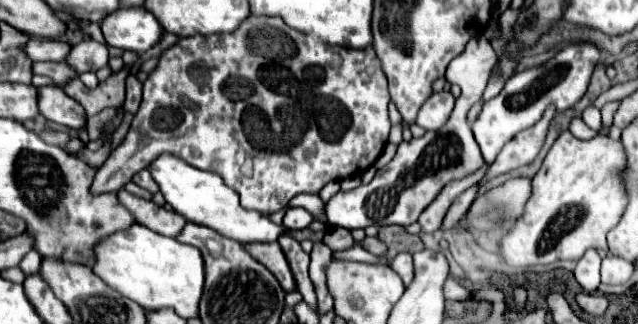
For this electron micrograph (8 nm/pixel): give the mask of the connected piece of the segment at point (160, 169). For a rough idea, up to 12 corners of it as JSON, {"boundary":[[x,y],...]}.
{"boundary":[[174,155],[150,167],[168,205],[224,237],[272,243],[278,225],[244,209],[218,173]]}

